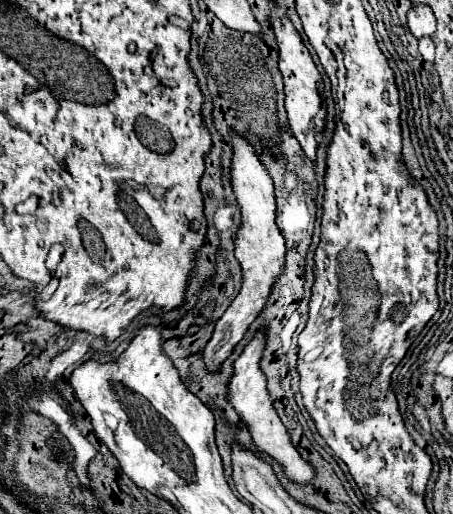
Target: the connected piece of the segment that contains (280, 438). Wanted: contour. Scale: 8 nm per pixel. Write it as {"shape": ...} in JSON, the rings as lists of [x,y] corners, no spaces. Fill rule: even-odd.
{"shape":[[[266,327],[258,329],[254,333],[254,337],[250,339],[250,343],[244,347],[244,351],[240,353],[240,357],[234,361],[234,375],[230,377],[228,381],[228,387],[226,387],[226,397],[228,401],[232,403],[232,407],[236,409],[238,417],[244,421],[244,425],[248,427],[250,435],[252,435],[252,441],[254,445],[270,455],[274,461],[278,461],[284,469],[284,475],[304,487],[308,485],[314,477],[316,477],[316,467],[306,461],[298,449],[292,445],[292,439],[290,439],[290,431],[288,427],[282,423],[280,415],[276,413],[272,401],[270,401],[270,393],[268,393],[268,387],[266,387],[266,375],[262,373],[260,369],[260,359],[262,359],[262,353],[264,353],[264,347],[266,347]]]}

